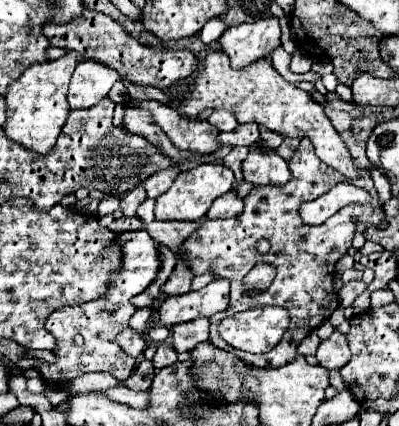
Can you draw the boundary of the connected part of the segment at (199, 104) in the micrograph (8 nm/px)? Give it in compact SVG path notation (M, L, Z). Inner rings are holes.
M210 51L202 71L198 73L196 81L190 85L190 91L180 93L178 111L188 117L198 117L204 109L226 109L230 111L238 123L258 123L282 137L306 137L314 145L314 151L320 161L340 171L344 177L356 179L360 177L354 159L350 157L344 141L332 127L330 119L324 113L324 107L312 101L312 97L292 83L288 83L284 77L276 73L270 59L256 61L248 65L246 69L232 69L226 53L222 51Z

